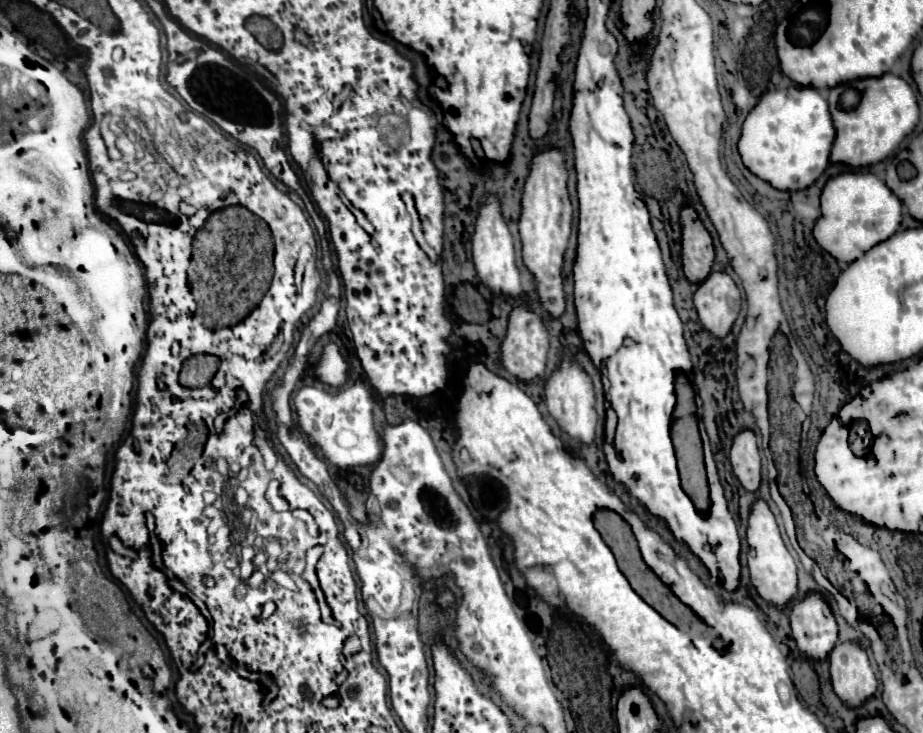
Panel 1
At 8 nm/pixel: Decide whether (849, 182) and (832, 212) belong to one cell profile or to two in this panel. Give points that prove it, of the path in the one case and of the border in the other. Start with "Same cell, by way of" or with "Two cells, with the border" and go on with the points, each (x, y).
Same cell, by way of (846, 199)

